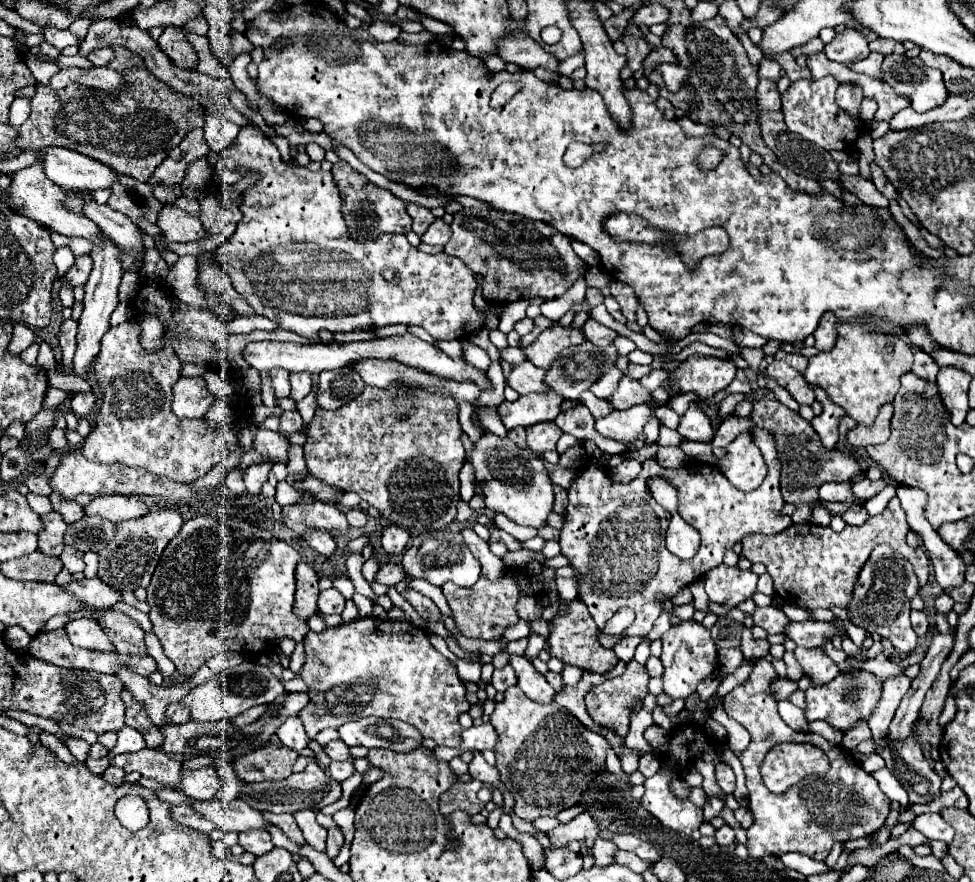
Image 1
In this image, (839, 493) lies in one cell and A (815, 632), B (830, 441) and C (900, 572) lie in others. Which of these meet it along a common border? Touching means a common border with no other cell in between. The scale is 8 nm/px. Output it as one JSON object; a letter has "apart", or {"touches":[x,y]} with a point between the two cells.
{"A":"apart","B":"apart","C":"apart"}

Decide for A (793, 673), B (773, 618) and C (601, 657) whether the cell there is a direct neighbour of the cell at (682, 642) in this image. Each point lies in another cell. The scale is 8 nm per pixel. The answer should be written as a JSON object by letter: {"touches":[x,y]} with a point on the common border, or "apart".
{"A":"apart","B":"apart","C":"apart"}

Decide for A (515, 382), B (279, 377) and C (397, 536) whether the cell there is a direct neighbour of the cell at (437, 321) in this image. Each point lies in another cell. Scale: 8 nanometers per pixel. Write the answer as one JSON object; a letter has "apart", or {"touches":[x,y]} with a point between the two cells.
{"A":"apart","B":"apart","C":"apart"}

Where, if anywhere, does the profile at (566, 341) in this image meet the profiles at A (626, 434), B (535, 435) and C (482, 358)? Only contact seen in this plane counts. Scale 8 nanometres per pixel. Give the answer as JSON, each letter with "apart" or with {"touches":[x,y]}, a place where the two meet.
{"A":"apart","B":"apart","C":"apart"}

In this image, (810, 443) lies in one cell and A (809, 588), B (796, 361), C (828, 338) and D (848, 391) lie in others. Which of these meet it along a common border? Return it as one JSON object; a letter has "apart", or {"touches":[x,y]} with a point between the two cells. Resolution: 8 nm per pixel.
{"A":{"touches":[801,523]},"B":"apart","C":"apart","D":"apart"}

